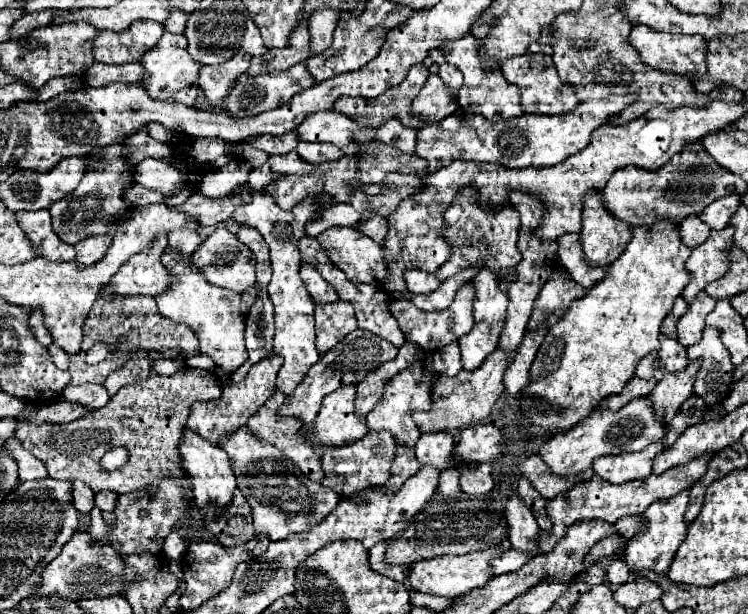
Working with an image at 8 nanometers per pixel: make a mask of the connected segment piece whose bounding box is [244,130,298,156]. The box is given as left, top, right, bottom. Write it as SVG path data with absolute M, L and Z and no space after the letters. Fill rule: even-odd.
M288 132L284 136L256 136L256 138L248 138L244 140L246 144L250 144L252 148L258 148L270 156L274 154L288 154L296 148L296 132Z

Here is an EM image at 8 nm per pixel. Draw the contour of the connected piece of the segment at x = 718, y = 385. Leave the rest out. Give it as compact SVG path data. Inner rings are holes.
M704 328L702 340L696 346L687 348L690 360L702 360L702 368L696 376L694 392L704 398L706 404L718 406L726 398L732 376L730 354L720 340L720 330Z

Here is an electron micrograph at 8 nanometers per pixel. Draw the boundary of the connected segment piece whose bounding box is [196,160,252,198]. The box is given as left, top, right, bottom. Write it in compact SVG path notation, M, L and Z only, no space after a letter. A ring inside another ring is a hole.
M232 160L224 168L210 172L204 178L204 182L196 186L196 192L202 192L208 198L220 198L224 194L230 194L234 188L248 181L251 170L248 163L243 161L237 163L236 160Z

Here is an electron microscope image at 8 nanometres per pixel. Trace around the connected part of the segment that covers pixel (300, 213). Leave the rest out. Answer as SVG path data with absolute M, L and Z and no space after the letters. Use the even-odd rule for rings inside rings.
M254 196L250 202L246 202L240 208L240 220L238 224L256 228L266 244L270 246L270 260L272 260L272 280L268 284L268 296L274 304L274 320L276 320L276 334L274 334L274 352L284 358L284 364L278 374L276 388L284 394L292 394L296 386L302 382L302 378L308 374L308 370L320 360L316 354L316 332L314 332L314 302L308 298L308 292L304 290L304 282L300 278L300 252L298 252L298 240L304 236L304 224L310 218L310 214L318 208L318 202L322 198L310 196L304 198L298 206L292 210L278 208L276 200L272 196Z

